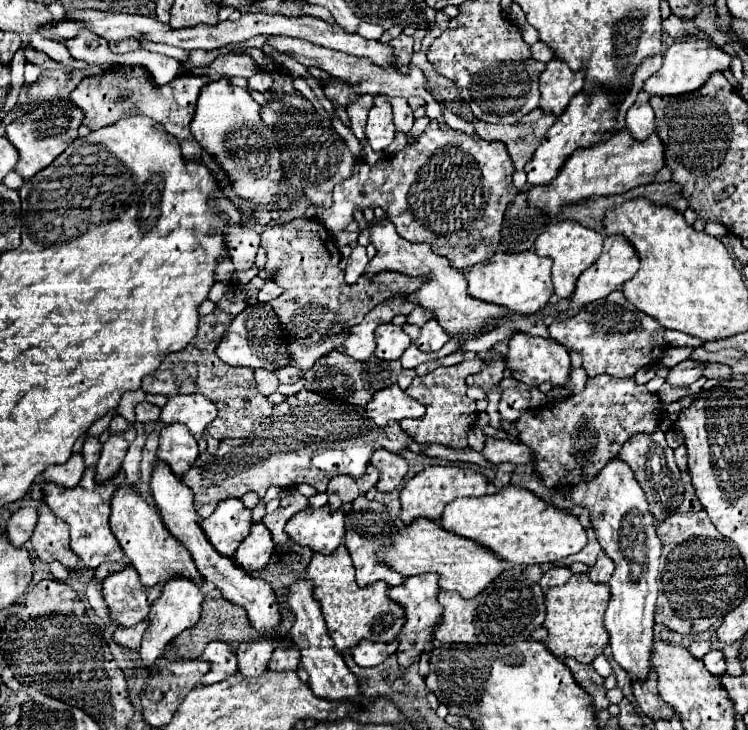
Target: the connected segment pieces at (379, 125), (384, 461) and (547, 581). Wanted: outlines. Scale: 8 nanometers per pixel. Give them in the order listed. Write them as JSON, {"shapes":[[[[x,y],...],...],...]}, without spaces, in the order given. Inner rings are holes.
{"shapes":[[[[378,95],[368,113],[366,125],[366,143],[374,151],[384,151],[394,139],[394,123],[392,123],[392,107],[386,95]]],[[[378,449],[372,455],[370,463],[380,471],[380,479],[376,483],[378,491],[392,491],[392,489],[396,489],[402,483],[406,471],[408,471],[408,463],[400,455],[388,453],[386,449]]],[[[552,567],[552,569],[548,569],[544,575],[542,575],[542,579],[540,579],[540,587],[542,587],[542,591],[546,593],[548,591],[548,587],[552,587],[552,585],[564,585],[568,579],[570,579],[570,569],[566,569],[566,567]]]]}

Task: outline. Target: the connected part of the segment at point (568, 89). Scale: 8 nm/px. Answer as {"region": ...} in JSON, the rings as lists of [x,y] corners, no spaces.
{"region":[[[552,59],[546,63],[544,73],[540,75],[540,107],[546,113],[562,115],[568,101],[580,93],[584,87],[584,69],[572,71],[566,61]]]}

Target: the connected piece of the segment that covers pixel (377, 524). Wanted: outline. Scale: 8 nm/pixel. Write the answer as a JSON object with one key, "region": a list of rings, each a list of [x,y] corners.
{"region":[[[366,495],[356,497],[356,501],[350,503],[352,509],[344,515],[344,525],[346,525],[346,547],[350,551],[350,557],[354,561],[356,567],[356,583],[358,585],[370,585],[374,581],[386,581],[390,587],[400,585],[404,581],[404,577],[400,577],[400,573],[396,573],[394,569],[388,569],[386,565],[382,565],[382,561],[378,559],[378,551],[392,545],[392,539],[398,533],[398,525],[392,519],[392,515],[388,513],[386,505],[376,501],[376,499],[366,499]]]}

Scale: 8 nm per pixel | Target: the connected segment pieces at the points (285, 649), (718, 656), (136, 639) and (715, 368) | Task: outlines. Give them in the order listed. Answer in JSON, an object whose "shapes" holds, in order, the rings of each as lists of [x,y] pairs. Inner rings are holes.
{"shapes":[[[[280,641],[272,653],[268,669],[276,669],[276,671],[296,669],[298,663],[300,663],[300,649],[292,641]]],[[[712,649],[702,661],[704,661],[706,669],[708,669],[712,675],[722,675],[722,673],[726,671],[726,665],[724,665],[724,653],[718,651],[718,649]]],[[[144,619],[142,623],[138,623],[134,627],[118,627],[114,631],[114,641],[122,647],[138,649],[140,641],[142,641],[142,635],[144,635],[144,629],[148,629],[148,619]]],[[[706,363],[704,365],[704,377],[708,379],[720,379],[720,377],[732,377],[732,369],[722,363]]]]}

